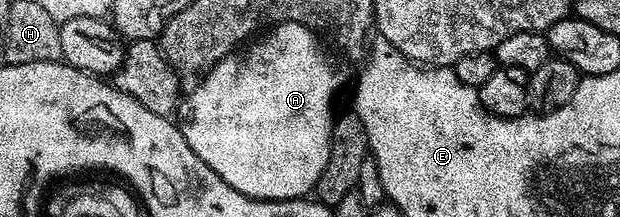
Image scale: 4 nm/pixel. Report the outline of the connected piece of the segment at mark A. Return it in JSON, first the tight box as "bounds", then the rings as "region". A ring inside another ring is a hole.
{"bounds":[179,22,337,200],"region":[[[286,22],[272,25],[268,31],[258,35],[252,43],[245,46],[250,46],[250,48],[242,47],[240,50],[222,58],[210,72],[204,73],[194,83],[198,84],[194,86],[193,93],[186,100],[184,97],[179,127],[183,138],[187,138],[187,146],[191,146],[191,150],[195,150],[197,157],[207,166],[211,166],[211,170],[215,170],[215,174],[219,174],[219,178],[223,178],[223,182],[227,182],[227,186],[239,190],[239,194],[250,196],[256,200],[300,200],[308,197],[316,189],[319,174],[323,174],[323,166],[327,166],[327,158],[331,154],[331,146],[333,145],[335,112],[329,109],[333,104],[329,95],[337,88],[337,72],[333,69],[333,64],[329,61],[324,46],[317,40],[320,40],[318,33],[307,27],[306,24]]]}

